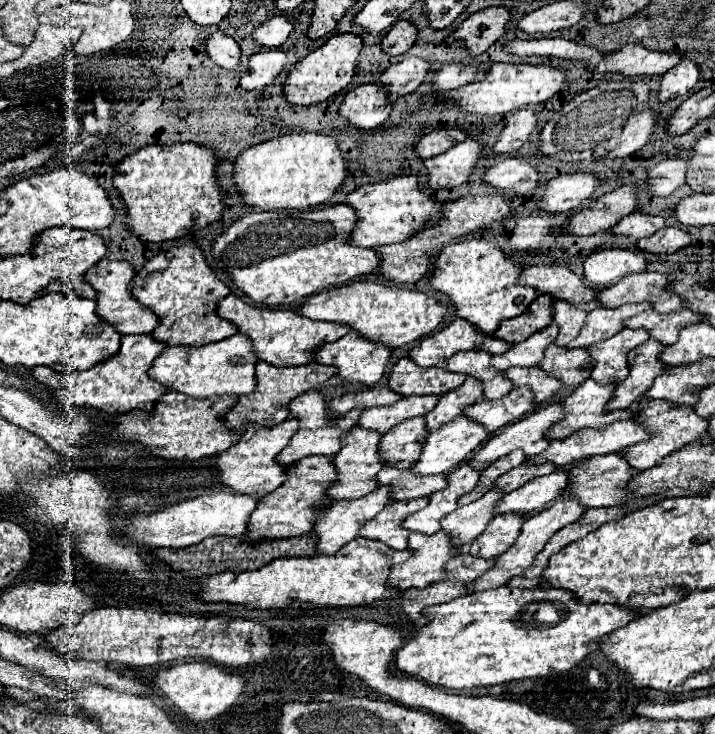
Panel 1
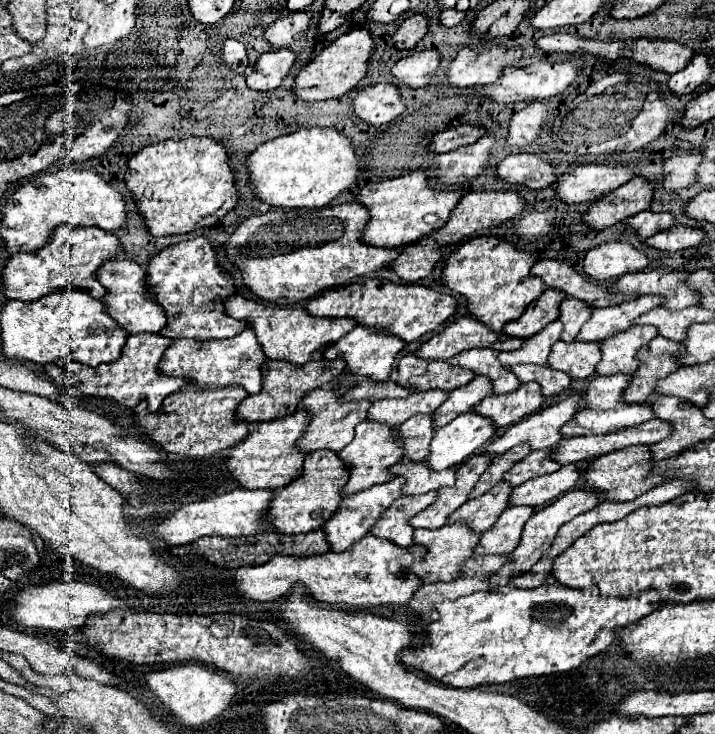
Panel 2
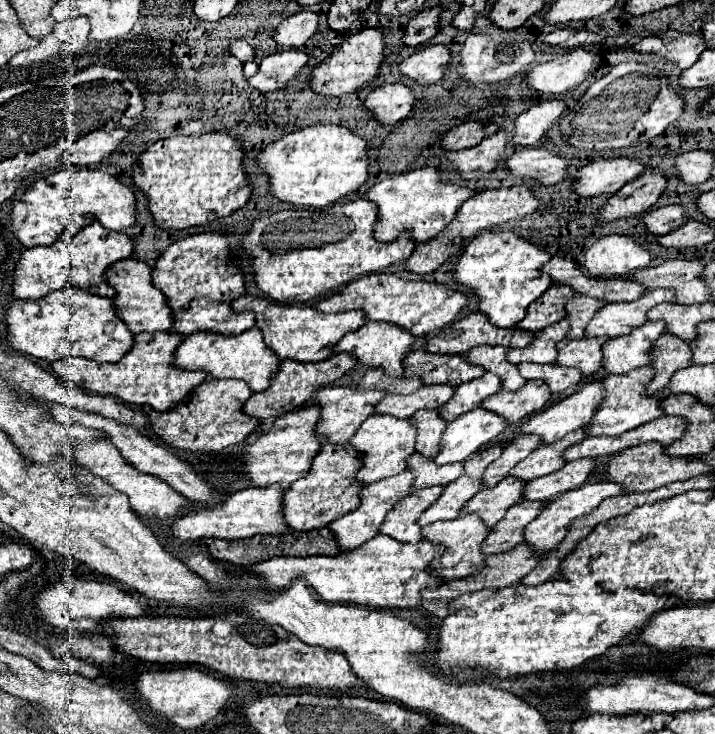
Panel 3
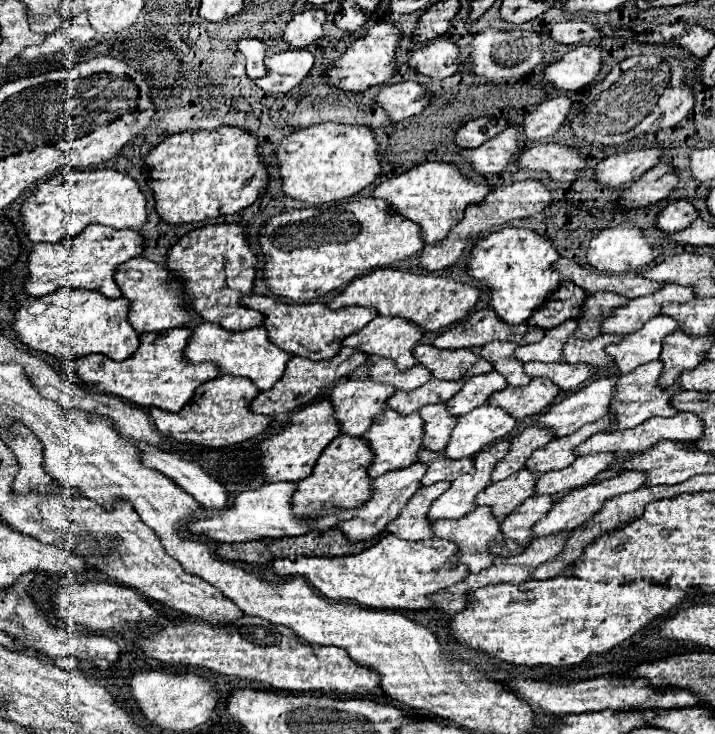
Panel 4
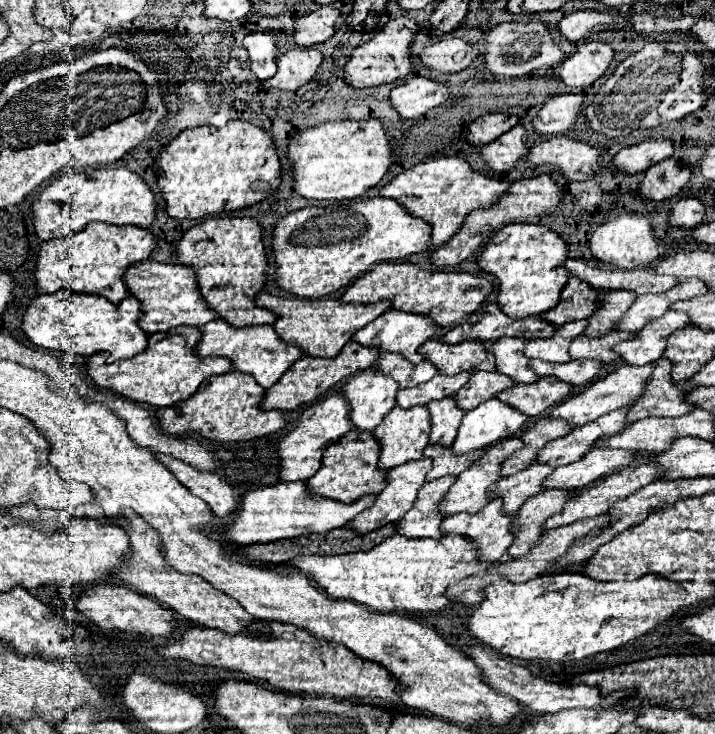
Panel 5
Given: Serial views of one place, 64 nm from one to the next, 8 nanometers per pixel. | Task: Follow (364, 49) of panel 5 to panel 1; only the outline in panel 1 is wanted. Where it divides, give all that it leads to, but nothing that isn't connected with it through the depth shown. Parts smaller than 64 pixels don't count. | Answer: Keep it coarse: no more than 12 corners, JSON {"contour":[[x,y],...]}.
{"contour":[[360,34],[302,58],[284,82],[290,104],[334,98],[356,76]]}

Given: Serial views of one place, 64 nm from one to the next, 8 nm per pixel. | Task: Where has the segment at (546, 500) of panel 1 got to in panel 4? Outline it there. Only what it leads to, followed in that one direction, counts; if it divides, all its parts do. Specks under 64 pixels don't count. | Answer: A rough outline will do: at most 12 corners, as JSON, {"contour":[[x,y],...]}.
{"contour":[[612,452],[578,456],[542,474],[536,494],[564,496],[606,470]]}

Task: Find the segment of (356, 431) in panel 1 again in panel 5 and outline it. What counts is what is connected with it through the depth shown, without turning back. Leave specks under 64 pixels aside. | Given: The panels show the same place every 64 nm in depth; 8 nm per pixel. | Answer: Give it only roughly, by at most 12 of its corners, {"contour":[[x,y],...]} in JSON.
{"contour":[[396,406],[374,432],[384,468],[418,460],[430,442],[426,406]]}

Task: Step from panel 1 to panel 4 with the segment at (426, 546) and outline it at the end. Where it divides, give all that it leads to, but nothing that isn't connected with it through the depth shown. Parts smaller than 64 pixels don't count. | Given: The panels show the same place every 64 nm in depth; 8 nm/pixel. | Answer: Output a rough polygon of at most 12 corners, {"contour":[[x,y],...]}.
{"contour":[[486,506],[436,520],[436,538],[454,540],[474,574],[494,564],[490,544],[504,542]]}

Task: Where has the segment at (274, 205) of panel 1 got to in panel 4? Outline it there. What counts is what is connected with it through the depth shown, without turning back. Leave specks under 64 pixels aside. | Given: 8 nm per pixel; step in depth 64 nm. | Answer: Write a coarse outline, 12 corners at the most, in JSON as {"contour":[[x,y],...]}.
{"contour":[[324,122],[278,150],[284,194],[346,200],[382,174],[370,126]]}

